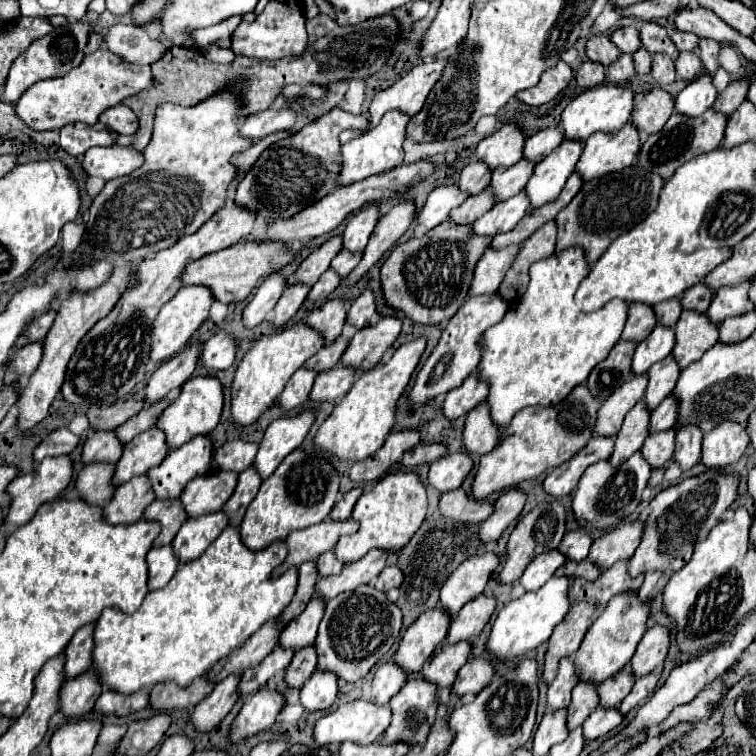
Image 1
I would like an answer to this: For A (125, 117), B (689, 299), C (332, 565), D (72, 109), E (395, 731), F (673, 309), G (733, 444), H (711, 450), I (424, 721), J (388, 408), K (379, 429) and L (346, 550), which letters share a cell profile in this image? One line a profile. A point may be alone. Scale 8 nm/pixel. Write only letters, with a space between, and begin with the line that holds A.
A
B
C
D
E I
F
G H
J K
L

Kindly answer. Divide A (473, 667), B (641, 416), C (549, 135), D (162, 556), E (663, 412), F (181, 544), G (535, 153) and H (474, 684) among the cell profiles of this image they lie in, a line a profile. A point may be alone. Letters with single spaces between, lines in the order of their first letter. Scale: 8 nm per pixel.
A H
B
C G
D
E
F

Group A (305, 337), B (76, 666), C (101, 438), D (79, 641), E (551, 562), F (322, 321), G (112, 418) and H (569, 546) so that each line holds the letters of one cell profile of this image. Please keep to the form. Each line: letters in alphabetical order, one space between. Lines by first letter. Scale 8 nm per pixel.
A
B D
C
E
F
G
H

